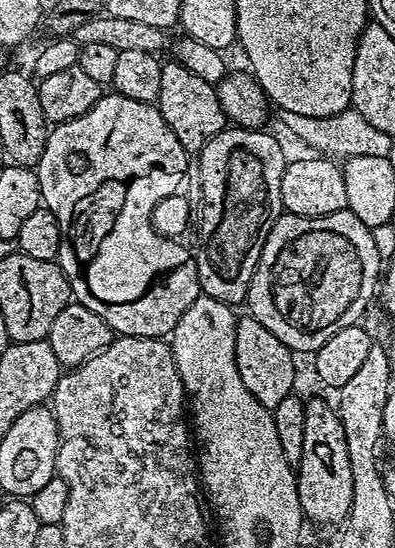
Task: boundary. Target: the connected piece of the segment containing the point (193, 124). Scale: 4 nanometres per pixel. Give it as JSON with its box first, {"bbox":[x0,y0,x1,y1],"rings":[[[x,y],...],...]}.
{"bbox":[156,62,228,154],"rings":[[[177,62],[163,63],[160,75],[160,92],[156,107],[160,110],[164,122],[168,122],[172,134],[176,134],[180,146],[184,146],[186,153],[197,154],[228,124],[226,112],[220,106],[218,89],[215,85],[204,82],[204,78],[192,74],[192,70],[188,70],[183,64]]]}

